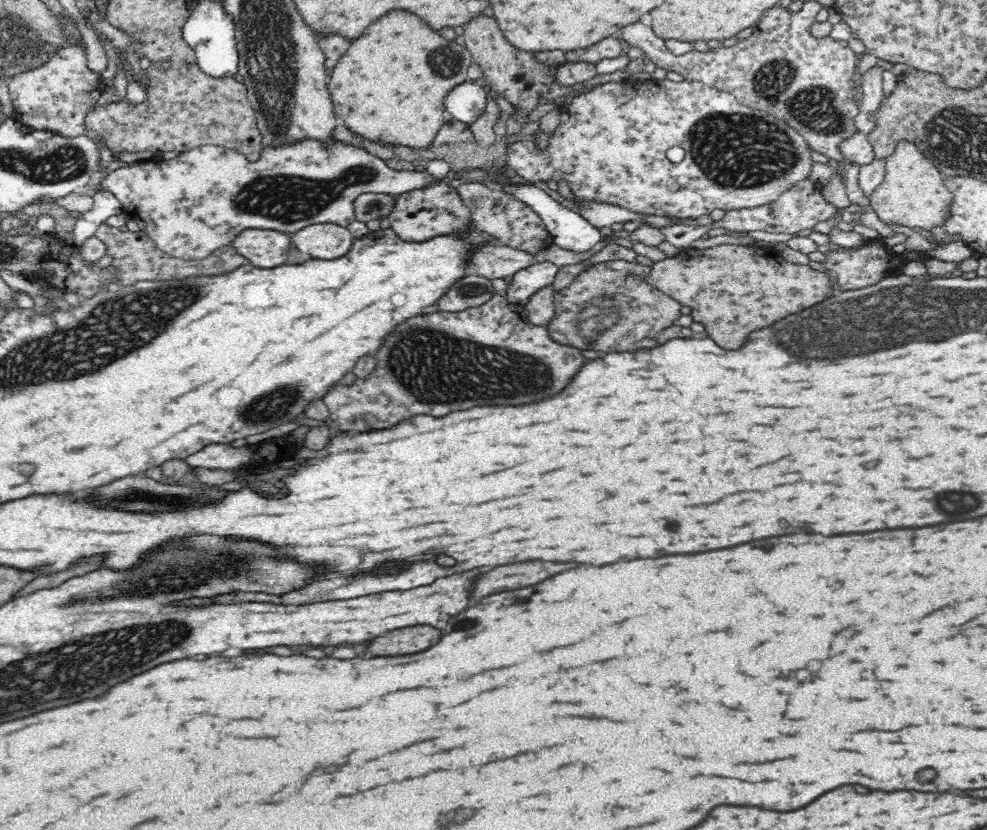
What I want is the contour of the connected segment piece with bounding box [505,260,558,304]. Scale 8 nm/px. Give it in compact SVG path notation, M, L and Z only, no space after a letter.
M544 260L516 271L508 282L505 297L510 303L525 304L540 287L553 284L557 270L556 264Z

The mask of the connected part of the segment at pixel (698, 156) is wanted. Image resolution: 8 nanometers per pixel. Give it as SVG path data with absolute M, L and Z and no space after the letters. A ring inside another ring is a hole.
M635 76L628 77L621 82L600 83L589 92L582 93L568 104L562 104L559 108L560 124L547 136L545 147L540 147L536 141L536 136L540 134L540 128L536 129L531 135L517 142L507 143L505 162L512 172L516 172L517 178L531 183L557 182L562 180L568 184L576 199L587 200L587 202L601 202L602 204L613 204L621 206L626 210L631 210L642 216L665 216L669 220L686 220L686 218L700 218L708 216L712 210L730 210L737 208L752 208L760 205L776 202L777 196L789 189L790 185L802 179L809 178L809 172L813 160L808 151L809 144L799 132L796 132L789 124L778 120L771 113L756 110L752 107L740 104L735 95L712 87L708 87L700 81L680 80L679 82L669 79L648 79L640 81ZM673 146L680 146L685 155L682 161L672 163L666 157L666 151Z

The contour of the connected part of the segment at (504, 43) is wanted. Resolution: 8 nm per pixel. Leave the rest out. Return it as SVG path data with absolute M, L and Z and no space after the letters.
M480 14L467 20L462 25L462 36L473 62L480 66L482 83L492 93L521 106L523 111L515 116L520 124L524 124L526 113L538 105L537 102L540 100L538 93L548 92L552 88L556 65L540 64L528 51L513 46L502 34L494 16Z

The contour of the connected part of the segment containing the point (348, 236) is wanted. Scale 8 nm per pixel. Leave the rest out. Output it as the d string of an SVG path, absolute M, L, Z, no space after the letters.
M324 223L312 224L294 233L296 250L312 258L340 258L352 248L355 238L346 227Z

